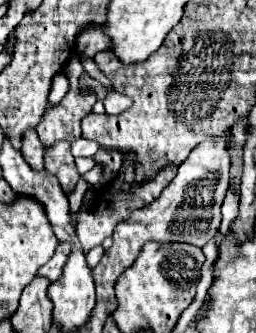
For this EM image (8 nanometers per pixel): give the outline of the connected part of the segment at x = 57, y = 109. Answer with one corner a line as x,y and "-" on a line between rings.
74,55
65,65
69,92
59,104
47,104
47,110
35,128
45,148
57,140
77,140
81,136
79,122
95,104
95,98
79,94
78,78
84,72
80,59

